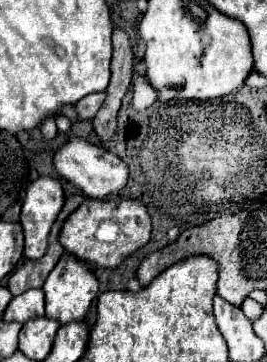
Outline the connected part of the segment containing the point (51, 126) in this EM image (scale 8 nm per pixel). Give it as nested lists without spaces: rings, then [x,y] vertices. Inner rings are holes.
[[[47,117],[46,119],[44,119],[44,121],[41,123],[39,127],[39,130],[41,131],[41,133],[47,141],[53,141],[58,135],[55,118]]]

